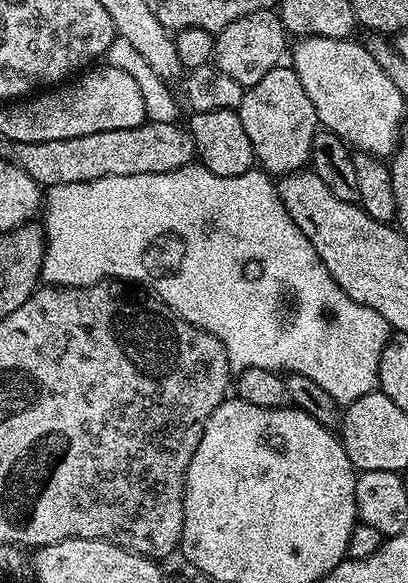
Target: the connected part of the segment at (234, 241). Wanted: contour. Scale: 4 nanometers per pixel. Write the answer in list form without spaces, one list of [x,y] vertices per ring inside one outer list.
[[[200,165],[180,167],[162,175],[136,175],[135,177],[99,177],[99,181],[83,181],[75,185],[55,185],[43,195],[43,226],[45,229],[45,256],[41,266],[41,278],[54,287],[86,287],[106,279],[119,279],[129,285],[140,285],[148,289],[166,307],[170,307],[180,319],[201,327],[207,333],[219,337],[223,349],[227,349],[229,366],[240,373],[251,369],[267,369],[278,373],[289,372],[303,377],[311,377],[315,385],[327,389],[338,404],[354,403],[359,397],[371,393],[378,386],[379,361],[385,344],[391,338],[389,322],[367,305],[355,302],[327,273],[323,261],[315,253],[311,241],[303,237],[299,225],[291,221],[283,201],[277,195],[274,180],[264,170],[254,169],[239,173],[239,177],[215,177]]]

